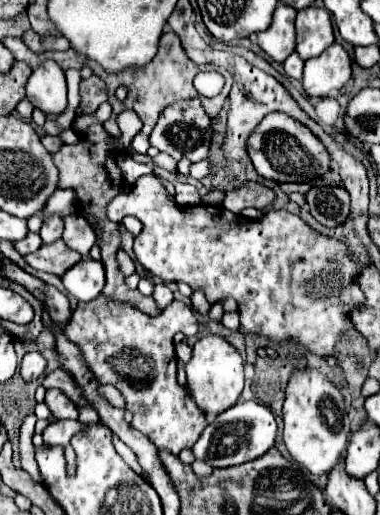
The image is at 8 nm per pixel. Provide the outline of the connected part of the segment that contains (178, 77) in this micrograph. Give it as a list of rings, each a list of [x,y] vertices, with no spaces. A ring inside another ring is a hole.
[[[168,32],[168,34],[164,34],[164,36],[160,38],[158,54],[154,56],[154,60],[152,60],[150,64],[146,64],[144,70],[140,68],[138,72],[106,74],[106,72],[104,72],[102,68],[98,68],[96,64],[92,64],[92,70],[94,70],[94,74],[98,74],[98,76],[106,82],[106,88],[108,88],[108,102],[110,102],[110,106],[112,106],[112,116],[110,116],[110,120],[104,122],[104,128],[106,128],[106,132],[108,132],[110,136],[120,138],[120,130],[118,130],[118,126],[116,126],[116,116],[118,116],[122,110],[134,110],[134,112],[140,116],[144,128],[140,130],[140,134],[134,136],[134,140],[132,140],[132,144],[130,144],[132,150],[138,152],[138,154],[146,154],[146,152],[148,152],[148,148],[150,148],[148,136],[150,136],[150,132],[152,132],[152,128],[154,128],[154,124],[156,124],[162,108],[166,108],[166,106],[170,106],[170,104],[174,104],[174,102],[180,102],[180,100],[200,98],[206,114],[208,114],[210,118],[216,118],[218,112],[222,110],[222,104],[224,104],[224,100],[226,100],[226,96],[228,96],[228,92],[230,92],[230,86],[232,86],[232,76],[230,76],[228,70],[218,68],[218,66],[212,66],[212,64],[204,64],[204,66],[194,64],[194,62],[186,56],[186,52],[184,52],[184,48],[180,46],[180,40],[178,40],[178,36],[176,36],[174,32]],[[198,70],[216,70],[216,72],[220,72],[220,74],[226,78],[226,84],[224,84],[224,90],[220,92],[220,96],[216,96],[216,98],[204,98],[204,96],[200,96],[200,94],[194,90],[192,80],[194,80],[194,76],[198,74]],[[118,86],[126,86],[126,88],[130,90],[130,94],[128,94],[128,98],[126,98],[124,102],[118,102],[118,100],[114,98],[114,90],[116,90]]]

